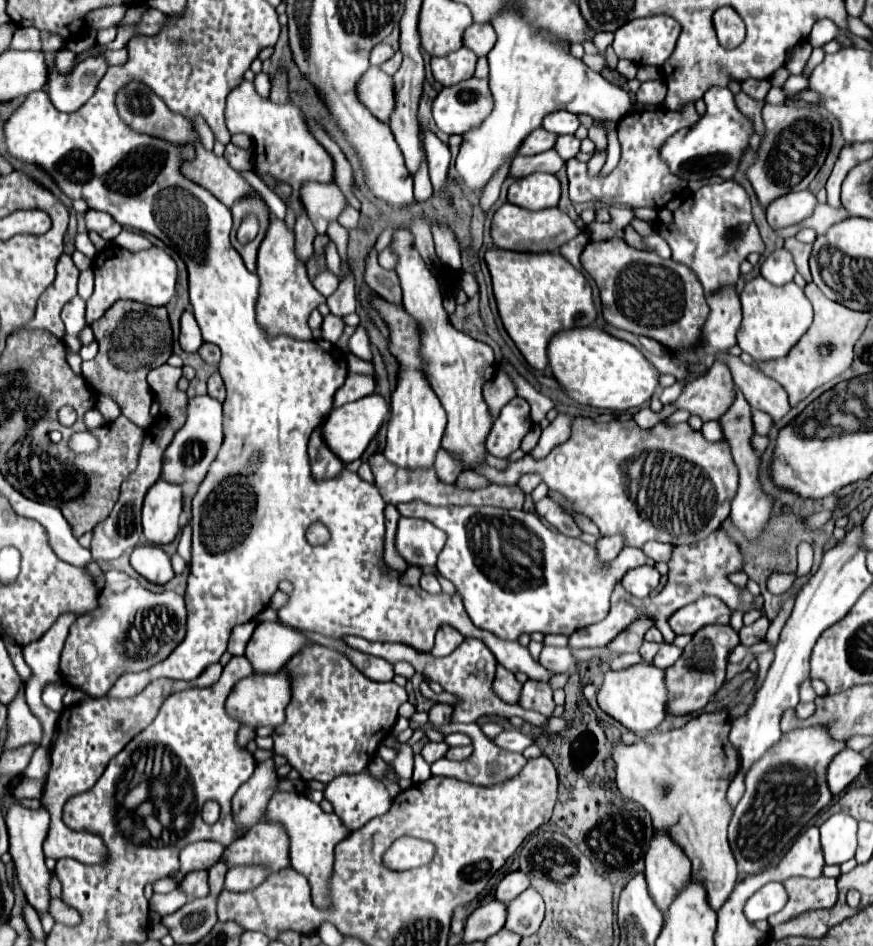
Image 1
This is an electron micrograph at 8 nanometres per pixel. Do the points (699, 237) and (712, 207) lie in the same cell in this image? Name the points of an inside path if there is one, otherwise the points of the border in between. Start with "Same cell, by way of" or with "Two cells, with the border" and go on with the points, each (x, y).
Same cell, by way of (706, 223)

